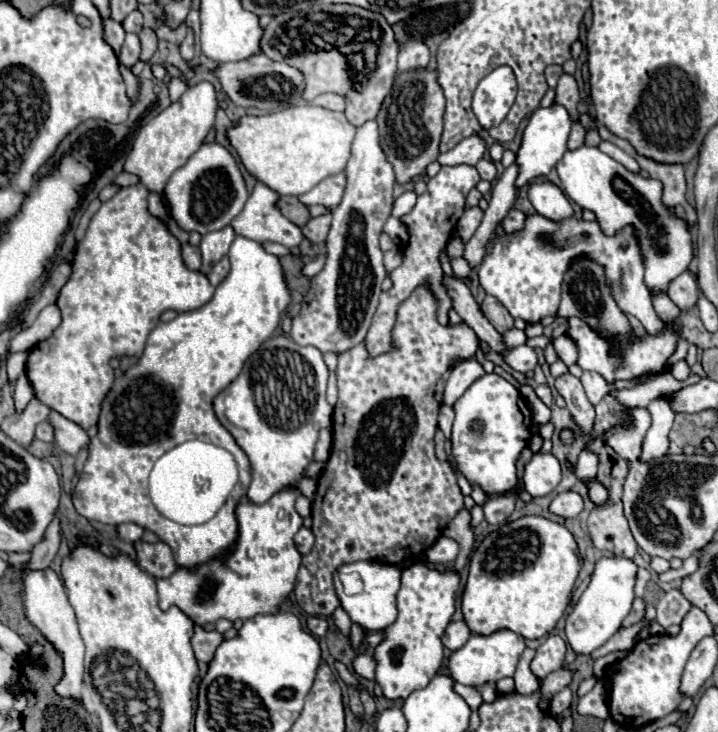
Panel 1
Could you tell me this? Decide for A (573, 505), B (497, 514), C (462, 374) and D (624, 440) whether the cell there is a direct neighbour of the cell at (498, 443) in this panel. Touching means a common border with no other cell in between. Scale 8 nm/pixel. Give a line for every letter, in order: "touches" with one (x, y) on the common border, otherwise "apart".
A: apart
B: touches (496, 495)
C: touches (467, 388)
D: apart

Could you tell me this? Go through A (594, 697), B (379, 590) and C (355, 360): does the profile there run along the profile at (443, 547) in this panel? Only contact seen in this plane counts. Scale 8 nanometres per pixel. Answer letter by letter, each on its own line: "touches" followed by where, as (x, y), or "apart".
A: apart
B: apart
C: touches (431, 545)

